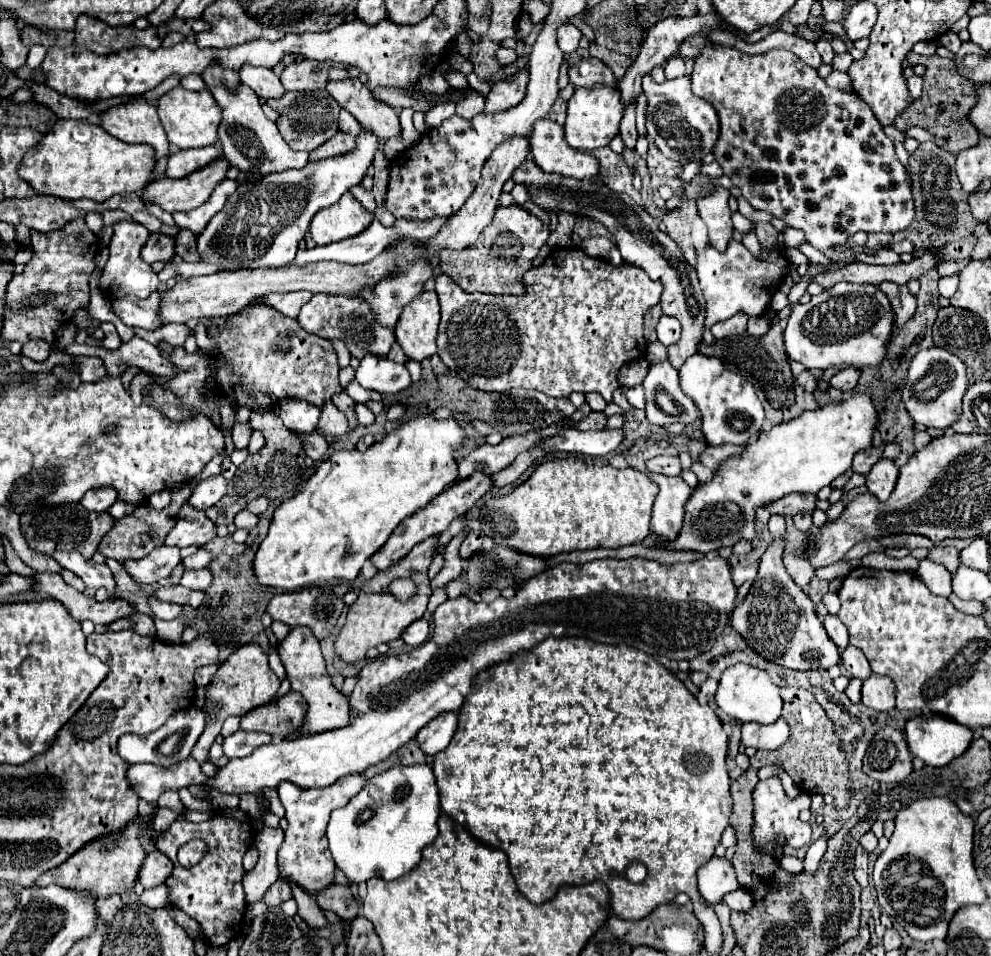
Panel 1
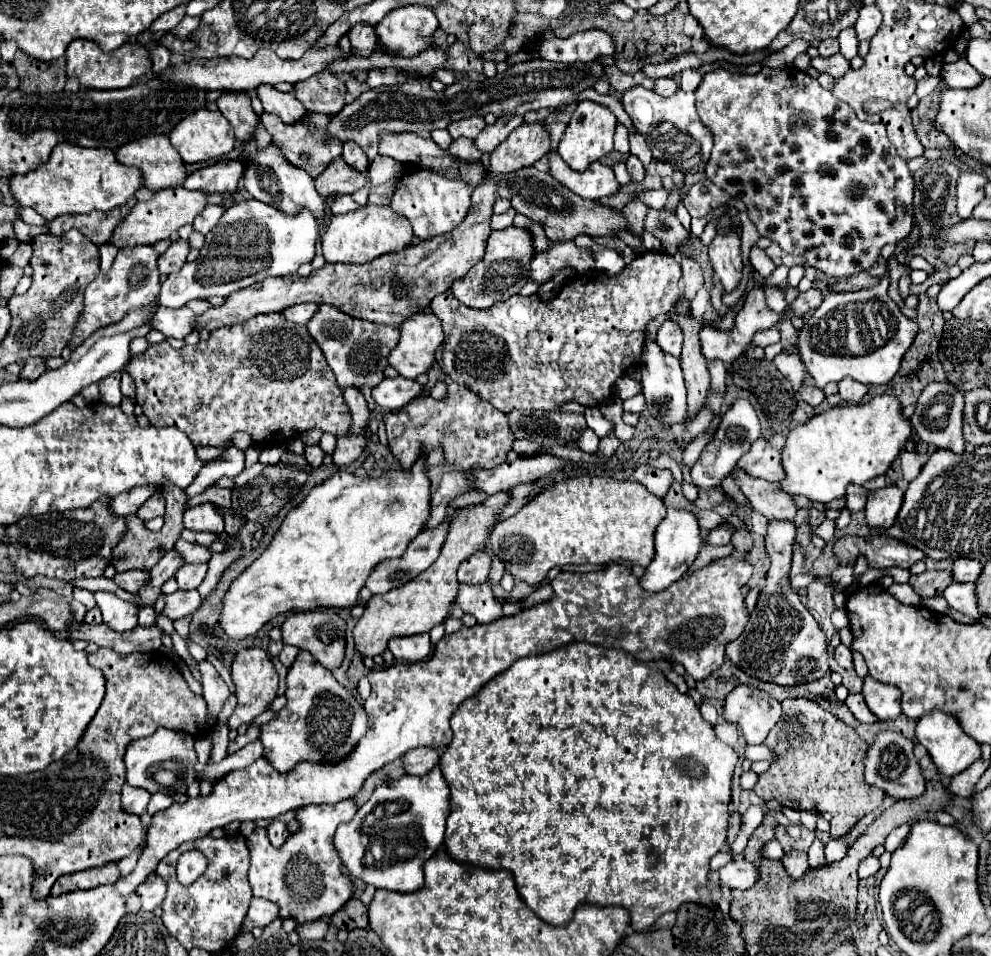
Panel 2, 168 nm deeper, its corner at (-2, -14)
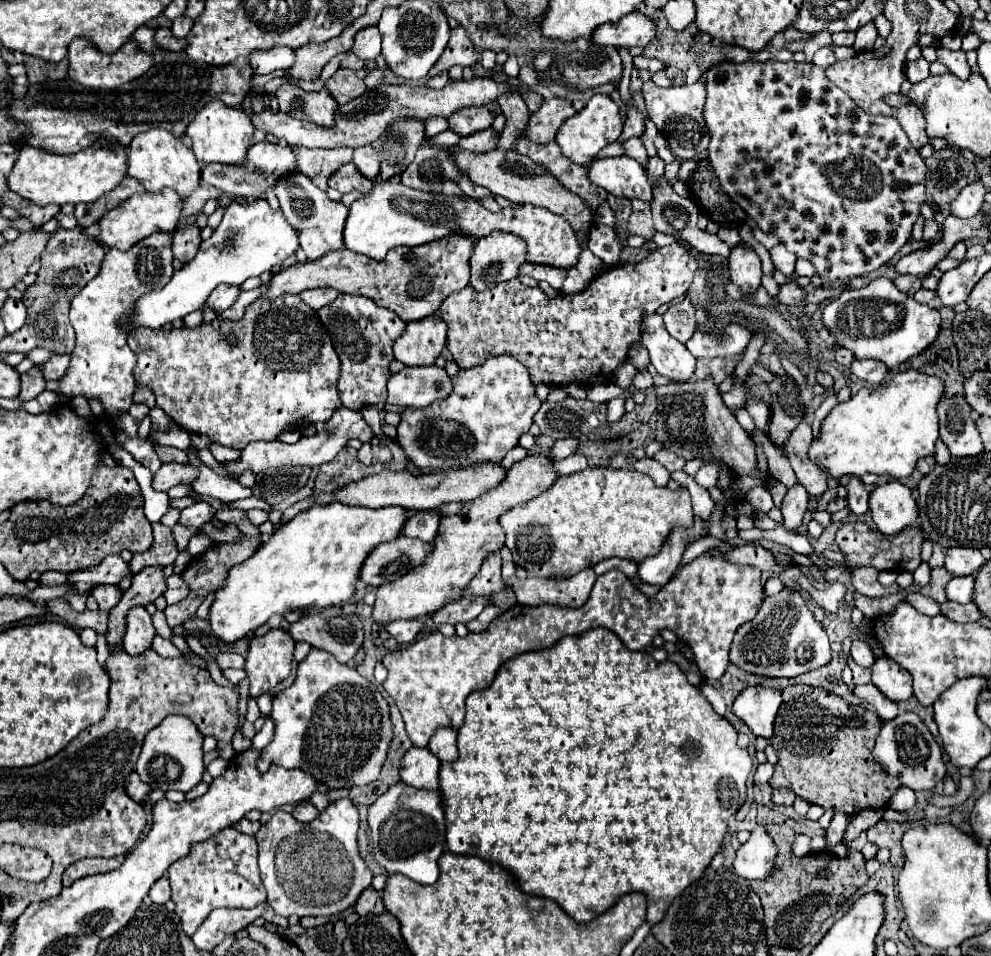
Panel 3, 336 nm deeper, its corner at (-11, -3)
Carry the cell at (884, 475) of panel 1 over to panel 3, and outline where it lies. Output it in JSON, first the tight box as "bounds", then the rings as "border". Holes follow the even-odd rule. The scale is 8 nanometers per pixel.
{"bounds":[869,481,917,535],"border":[[[901,481],[877,485],[869,497],[869,509],[877,529],[885,535],[893,535],[917,519],[915,497]]]}

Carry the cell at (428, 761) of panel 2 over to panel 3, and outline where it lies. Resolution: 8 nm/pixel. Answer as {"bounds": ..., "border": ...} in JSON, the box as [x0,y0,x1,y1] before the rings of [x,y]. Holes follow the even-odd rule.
{"bounds":[401,747,439,787],"border":[[[411,747],[401,761],[401,781],[413,787],[439,787],[439,759],[427,747]]]}

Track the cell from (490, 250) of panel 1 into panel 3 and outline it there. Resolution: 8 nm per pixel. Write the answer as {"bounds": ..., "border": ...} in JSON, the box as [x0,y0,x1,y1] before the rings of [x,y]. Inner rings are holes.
{"bounds":[471,231,525,291],"border":[[[493,231],[481,237],[471,255],[471,287],[487,291],[503,281],[517,279],[525,255],[525,239],[519,235]]]}

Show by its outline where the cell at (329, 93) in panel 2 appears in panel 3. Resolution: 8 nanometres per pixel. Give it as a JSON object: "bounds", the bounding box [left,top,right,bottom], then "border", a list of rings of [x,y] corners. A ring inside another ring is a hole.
{"bounds":[323,67,365,105],"border":[[[339,67],[335,71],[335,75],[331,79],[327,79],[323,83],[325,91],[329,91],[329,95],[333,95],[333,99],[343,105],[349,103],[351,99],[355,99],[357,95],[361,95],[365,91],[365,83],[355,75],[355,71],[351,69],[343,69]]]}

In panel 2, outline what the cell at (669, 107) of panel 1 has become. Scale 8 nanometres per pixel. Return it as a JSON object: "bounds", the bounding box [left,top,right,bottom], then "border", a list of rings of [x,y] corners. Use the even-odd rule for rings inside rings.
{"bounds":[622,86,712,174],"border":[[[634,86],[622,94],[622,104],[628,116],[634,120],[634,126],[640,134],[644,134],[648,148],[652,150],[654,158],[670,164],[674,170],[682,174],[700,174],[706,168],[712,150],[712,134],[708,128],[702,126],[696,106],[694,106],[694,92],[678,90],[670,98],[656,94],[654,90],[646,90],[642,86]]]}

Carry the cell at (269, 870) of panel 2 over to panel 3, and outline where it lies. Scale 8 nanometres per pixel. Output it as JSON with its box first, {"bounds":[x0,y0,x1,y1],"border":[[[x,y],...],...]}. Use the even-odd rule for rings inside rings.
{"bounds":[255,797,371,917],"border":[[[341,797],[327,805],[311,823],[299,823],[285,811],[275,811],[275,815],[259,829],[255,839],[259,843],[259,871],[261,881],[267,889],[267,903],[277,915],[329,915],[335,917],[347,907],[351,907],[363,889],[371,885],[371,871],[363,863],[357,851],[357,831],[359,831],[359,813],[349,797]]]}

